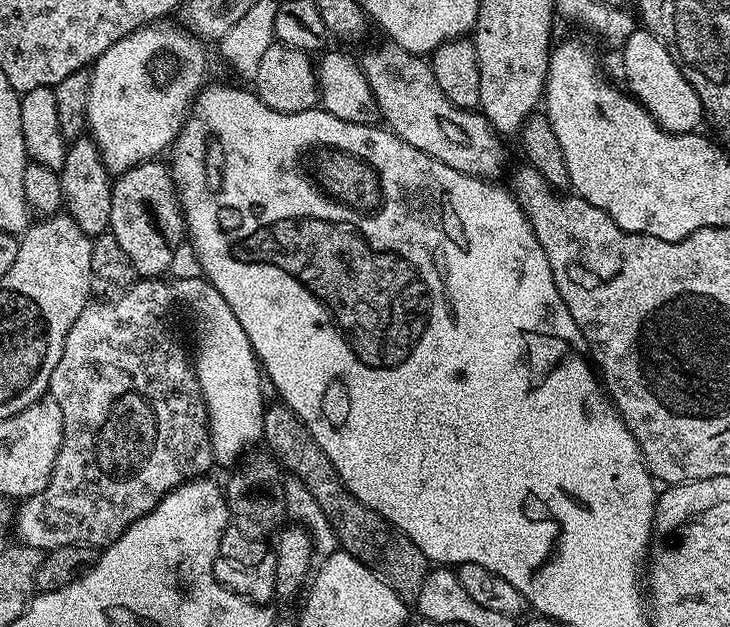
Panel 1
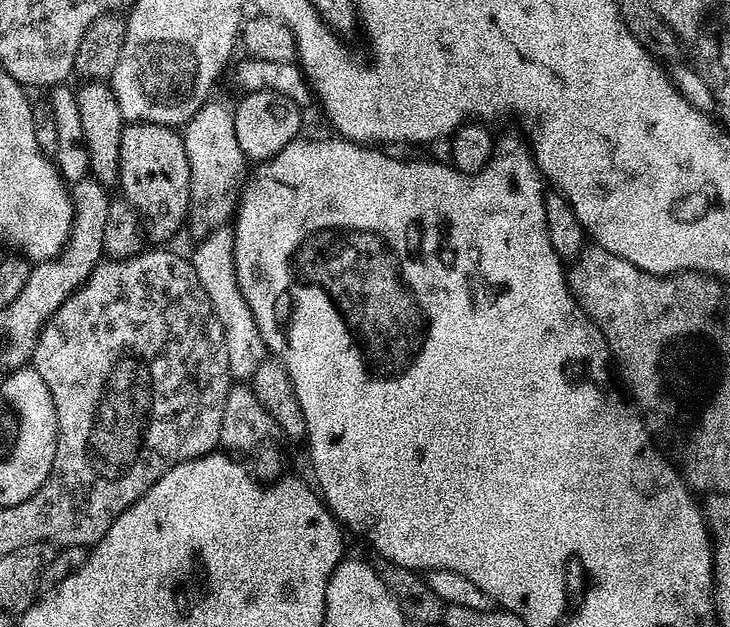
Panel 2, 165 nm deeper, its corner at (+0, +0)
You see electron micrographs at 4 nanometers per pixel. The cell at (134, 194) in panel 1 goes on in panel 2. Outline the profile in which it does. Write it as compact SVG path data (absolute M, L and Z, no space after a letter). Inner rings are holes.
M167 124L124 125L120 147L120 179L123 199L135 209L142 221L143 231L160 246L176 231L185 227L188 219L188 195L190 194L190 169L186 160L183 135Z

